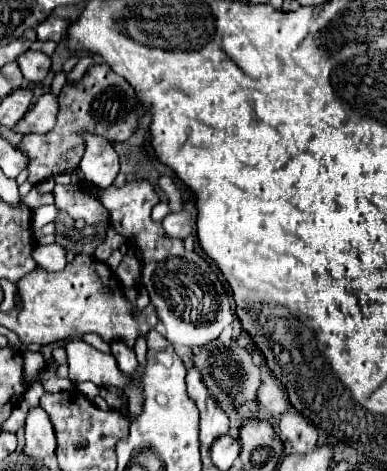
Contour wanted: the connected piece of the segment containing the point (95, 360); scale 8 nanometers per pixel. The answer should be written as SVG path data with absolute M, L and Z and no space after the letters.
M83 339L69 341L67 349L67 365L69 365L69 379L75 383L93 381L97 387L119 387L125 389L129 383L127 375L123 375L117 367L113 355L97 351L93 345L85 343Z

